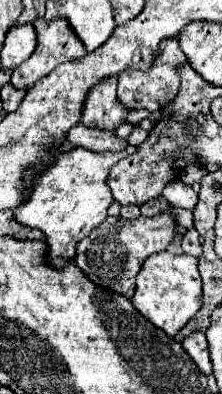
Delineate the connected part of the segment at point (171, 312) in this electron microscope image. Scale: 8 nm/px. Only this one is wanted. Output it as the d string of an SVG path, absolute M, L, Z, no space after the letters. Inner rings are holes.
M158 252L152 254L140 268L136 276L136 292L132 296L134 308L148 318L154 326L164 330L168 336L176 336L176 332L200 310L202 306L202 282L200 272L196 268L196 258L188 254L172 254Z

